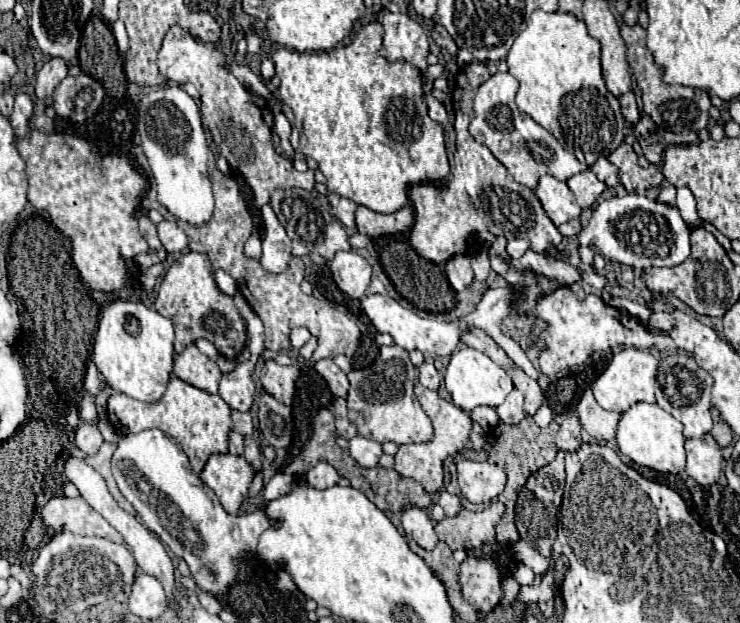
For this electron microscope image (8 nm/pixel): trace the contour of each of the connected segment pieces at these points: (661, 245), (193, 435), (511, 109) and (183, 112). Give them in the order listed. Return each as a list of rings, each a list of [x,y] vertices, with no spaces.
[[[628,193],[602,201],[594,209],[590,223],[578,233],[578,243],[596,247],[610,261],[618,261],[634,271],[644,271],[650,267],[674,267],[688,259],[690,229],[676,205],[648,199],[640,193]]]
[[[170,375],[170,383],[160,401],[142,403],[124,393],[112,393],[108,399],[108,419],[118,434],[140,433],[144,429],[160,429],[174,437],[186,451],[192,471],[200,473],[212,453],[228,451],[228,431],[232,429],[230,407],[222,403],[220,395],[210,395],[176,375]]]
[[[496,73],[486,83],[482,83],[474,97],[474,117],[470,121],[470,135],[476,141],[484,143],[518,183],[530,189],[536,189],[538,179],[546,173],[560,181],[568,181],[572,175],[584,171],[584,163],[580,163],[570,151],[566,151],[554,139],[552,133],[548,133],[530,115],[522,113],[516,107],[516,93],[518,81],[510,73]]]
[[[168,85],[146,93],[138,109],[138,131],[142,137],[142,149],[156,179],[160,205],[186,223],[206,223],[212,217],[214,197],[206,169],[206,133],[202,129],[200,109],[194,99],[178,85]]]

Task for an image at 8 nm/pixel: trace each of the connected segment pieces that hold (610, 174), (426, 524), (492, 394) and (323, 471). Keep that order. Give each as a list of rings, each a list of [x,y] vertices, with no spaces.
[[[606,157],[598,159],[594,165],[592,165],[592,171],[594,175],[604,181],[608,187],[618,187],[620,185],[620,175],[618,175],[618,167],[614,167]]]
[[[408,507],[402,513],[402,527],[422,549],[432,551],[436,547],[438,537],[434,533],[434,525],[432,525],[430,513],[426,509]]]
[[[456,349],[450,355],[450,363],[446,367],[446,389],[454,401],[454,405],[458,405],[464,411],[472,411],[480,405],[488,405],[488,407],[498,407],[506,395],[514,389],[510,375],[498,367],[488,355],[476,351],[476,349]]]
[[[320,461],[316,467],[312,467],[306,473],[306,481],[308,481],[308,485],[312,485],[316,489],[326,489],[326,487],[336,485],[340,481],[340,475],[338,475],[338,471],[330,463]]]

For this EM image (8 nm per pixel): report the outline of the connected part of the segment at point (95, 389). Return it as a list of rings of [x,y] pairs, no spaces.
[[[92,360],[86,364],[86,375],[84,378],[84,389],[89,391],[93,398],[96,398],[100,392],[100,382],[98,379],[98,370]]]

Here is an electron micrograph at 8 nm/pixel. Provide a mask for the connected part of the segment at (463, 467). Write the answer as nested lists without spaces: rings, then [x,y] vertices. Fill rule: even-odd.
[[[468,461],[456,463],[458,485],[462,495],[474,504],[495,500],[506,485],[506,471],[490,461]]]

